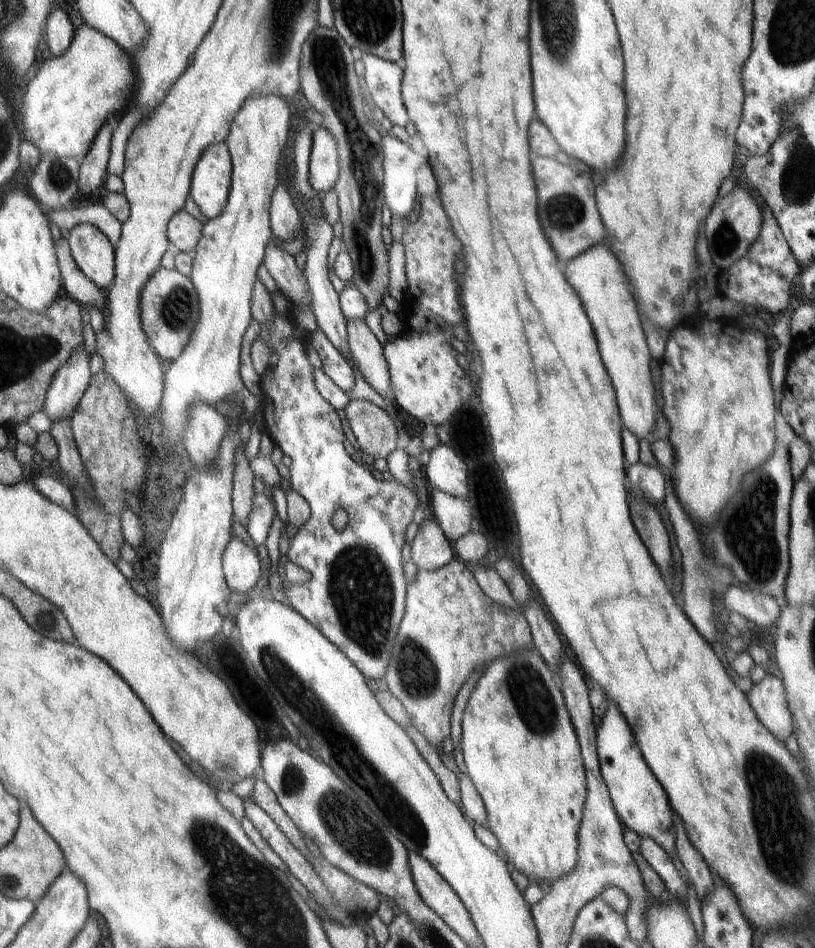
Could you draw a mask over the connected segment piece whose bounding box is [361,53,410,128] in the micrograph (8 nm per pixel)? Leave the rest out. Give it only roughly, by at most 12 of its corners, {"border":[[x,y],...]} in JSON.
{"border":[[368,53],[361,80],[393,125],[410,117],[401,95],[403,69]]}

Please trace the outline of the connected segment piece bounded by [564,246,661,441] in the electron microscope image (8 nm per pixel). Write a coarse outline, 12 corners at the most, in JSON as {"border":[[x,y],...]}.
{"border":[[608,248],[564,276],[592,324],[623,426],[651,441],[652,355]]}

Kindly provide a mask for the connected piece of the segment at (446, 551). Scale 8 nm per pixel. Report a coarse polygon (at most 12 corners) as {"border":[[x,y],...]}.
{"border":[[430,513],[419,524],[411,561],[420,570],[456,558],[452,542]]}

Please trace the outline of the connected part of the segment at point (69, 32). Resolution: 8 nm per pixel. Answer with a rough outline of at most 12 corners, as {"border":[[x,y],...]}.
{"border":[[51,9],[44,26],[50,58],[62,56],[76,29],[64,10]]}

